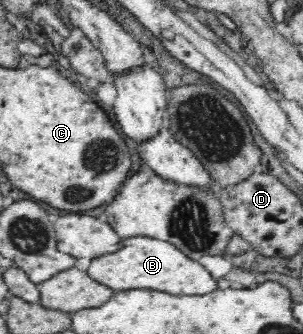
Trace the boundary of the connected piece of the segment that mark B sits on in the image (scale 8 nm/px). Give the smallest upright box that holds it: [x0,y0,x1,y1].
[87,236,218,295]

